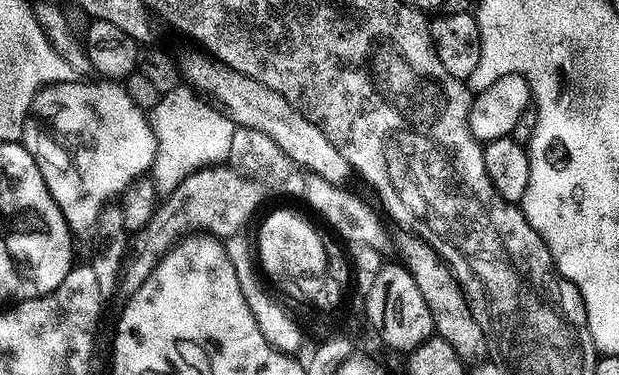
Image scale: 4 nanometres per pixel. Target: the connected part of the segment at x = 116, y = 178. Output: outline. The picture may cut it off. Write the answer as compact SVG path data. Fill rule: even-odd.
M91 80L55 82L51 86L44 86L43 89L38 90L35 93L35 99L31 102L31 109L27 119L23 121L23 137L21 139L23 147L31 153L33 160L37 160L37 168L41 168L41 176L45 180L45 188L51 193L53 200L61 208L61 212L67 221L67 226L76 235L83 233L86 235L95 225L95 221L98 220L98 214L104 203L122 195L126 187L136 178L146 175L150 171L152 163L155 162L155 137L151 132L148 115L141 108L137 108L137 104L133 104L133 100L129 100L126 85L120 84L115 80L87 81Z

